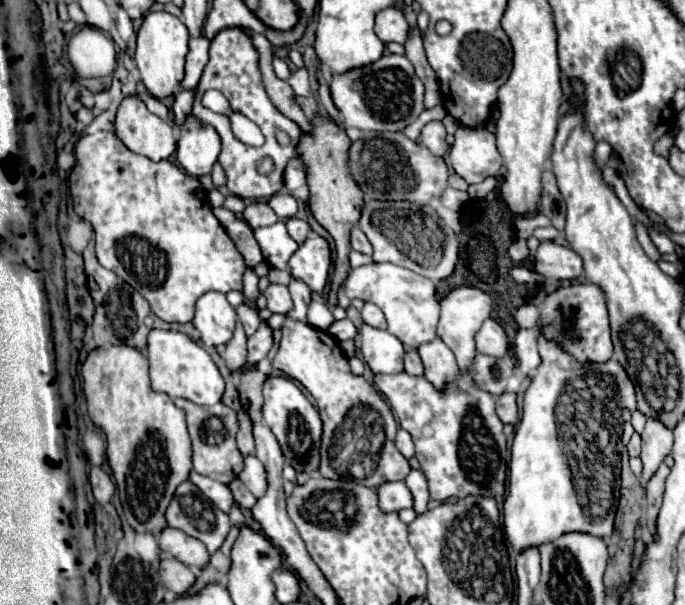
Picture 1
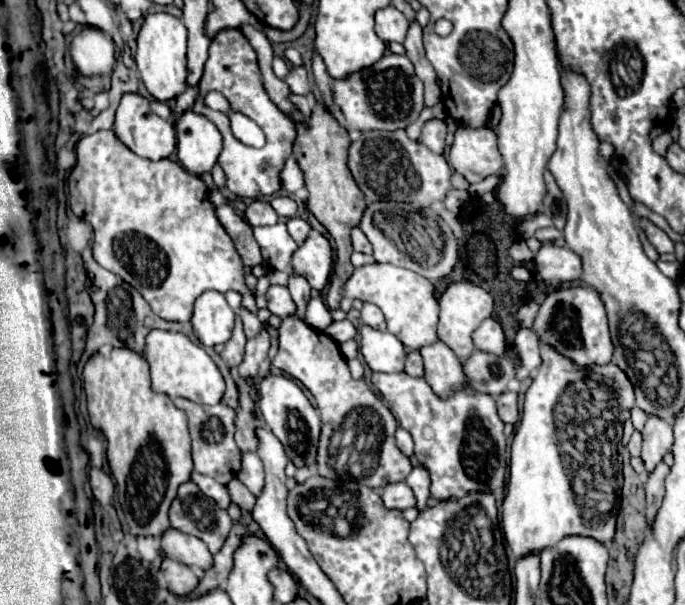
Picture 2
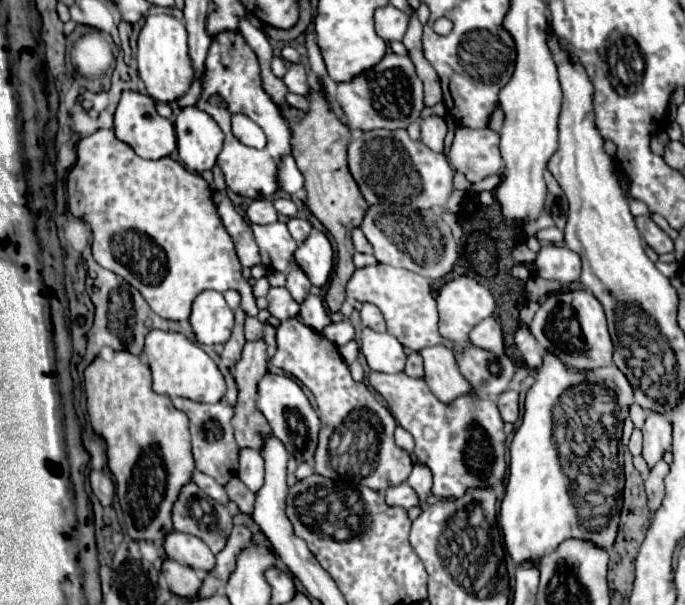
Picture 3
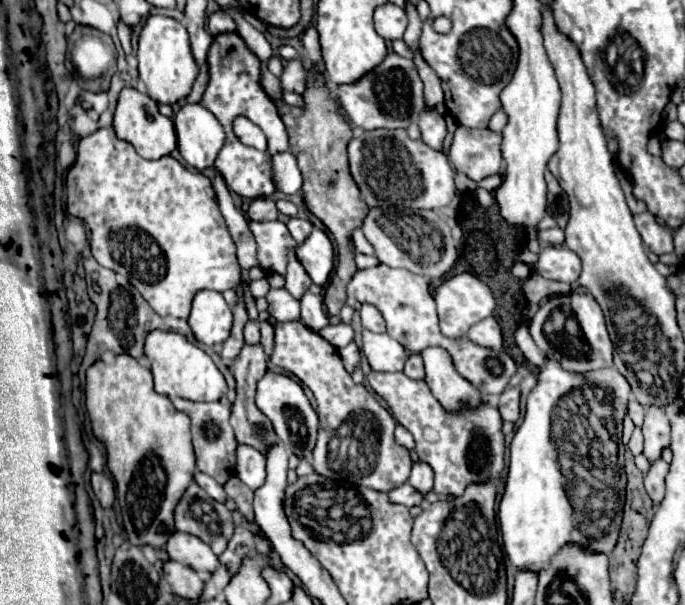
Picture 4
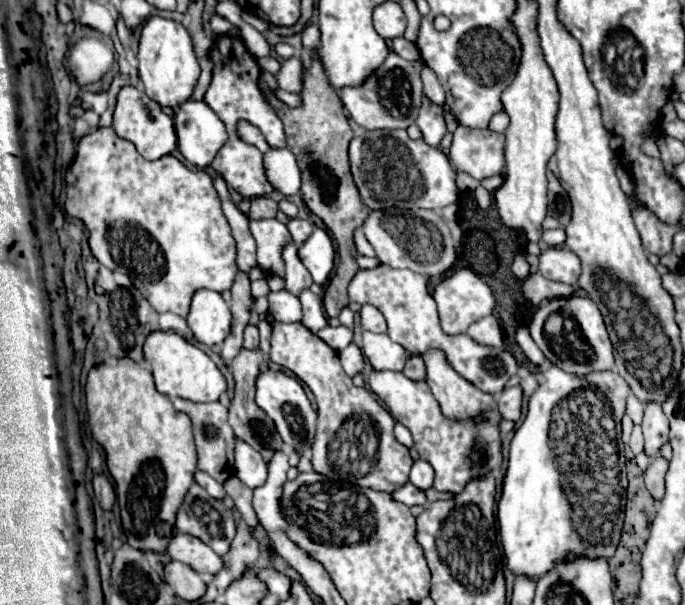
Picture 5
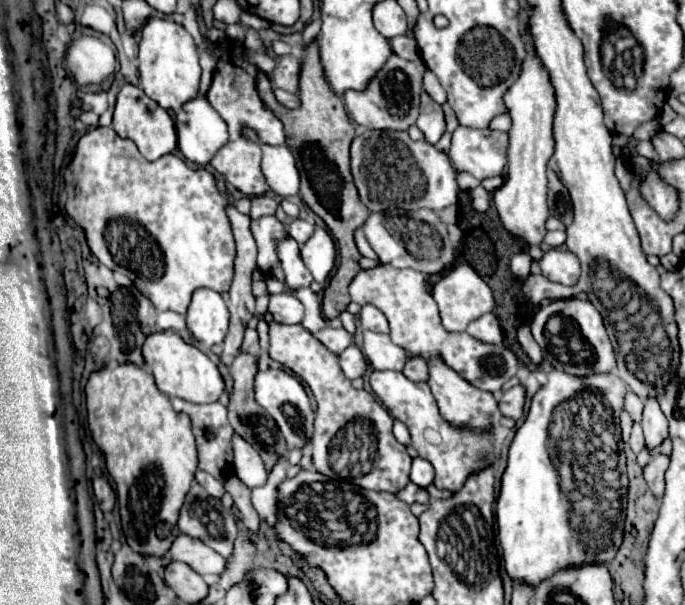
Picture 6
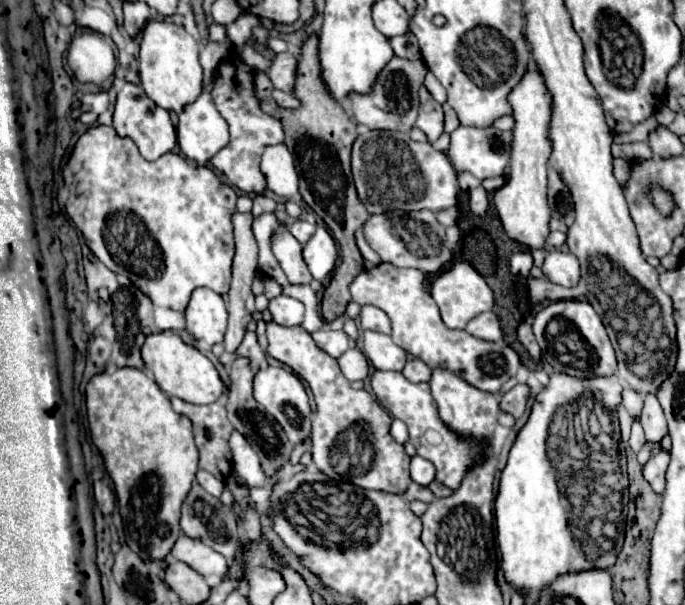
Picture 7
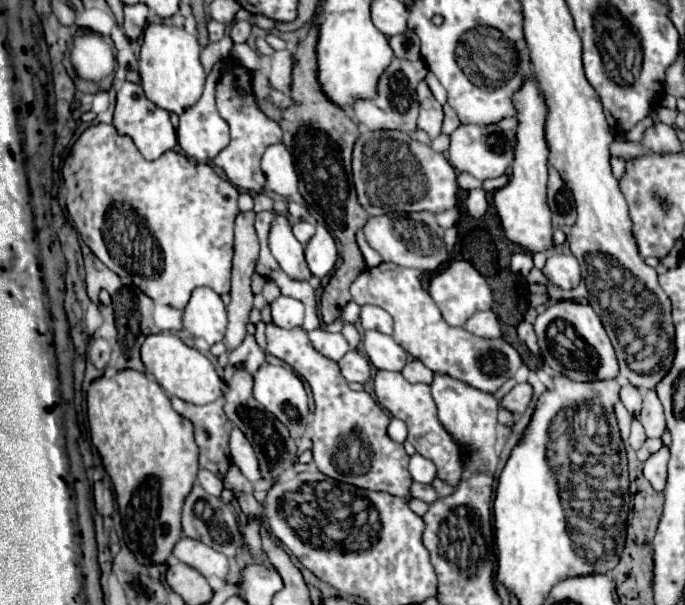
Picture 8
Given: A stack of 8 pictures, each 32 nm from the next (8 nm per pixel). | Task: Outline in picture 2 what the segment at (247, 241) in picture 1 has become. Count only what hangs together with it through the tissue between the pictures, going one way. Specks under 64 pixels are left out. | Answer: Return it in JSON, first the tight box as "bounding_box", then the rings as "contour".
{"bounding_box":[216,204,262,268],"contour":[[[222,204],[220,208],[216,208],[216,216],[222,222],[222,226],[226,228],[228,236],[234,240],[236,250],[242,256],[244,266],[252,268],[256,264],[262,264],[260,246],[254,240],[252,226],[242,216],[238,216],[238,212],[232,210],[228,204]]]}

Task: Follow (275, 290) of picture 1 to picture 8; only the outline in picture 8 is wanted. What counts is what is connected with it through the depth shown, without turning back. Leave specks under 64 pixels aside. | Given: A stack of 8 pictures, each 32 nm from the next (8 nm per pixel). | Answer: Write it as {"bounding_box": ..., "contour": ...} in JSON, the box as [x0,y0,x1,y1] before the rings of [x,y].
{"bounding_box":[270,296,304,328],"contour":[[[278,296],[274,302],[270,302],[272,308],[272,320],[280,328],[296,328],[302,326],[304,320],[304,304],[290,296]]]}

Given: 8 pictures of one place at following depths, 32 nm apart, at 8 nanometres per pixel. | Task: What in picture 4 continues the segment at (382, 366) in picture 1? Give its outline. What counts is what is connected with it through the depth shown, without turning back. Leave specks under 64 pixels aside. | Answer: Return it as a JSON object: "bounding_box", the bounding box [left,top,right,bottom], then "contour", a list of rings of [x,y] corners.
{"bounding_box":[362,330,408,372],"contour":[[[370,330],[362,332],[364,344],[362,352],[368,358],[368,364],[376,372],[400,372],[408,358],[404,346],[392,340],[388,334],[376,334]]]}

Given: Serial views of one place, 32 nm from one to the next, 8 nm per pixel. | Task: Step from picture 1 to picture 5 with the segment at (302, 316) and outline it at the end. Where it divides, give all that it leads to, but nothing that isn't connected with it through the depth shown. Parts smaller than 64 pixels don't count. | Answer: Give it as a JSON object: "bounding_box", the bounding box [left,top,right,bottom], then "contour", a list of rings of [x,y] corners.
{"bounding_box":[282,244,312,296],"contour":[[[288,244],[282,252],[284,256],[284,262],[286,262],[286,290],[294,296],[300,296],[302,290],[310,288],[312,286],[312,276],[310,272],[304,268],[304,264],[300,262],[298,254],[296,254],[296,246],[294,244]]]}

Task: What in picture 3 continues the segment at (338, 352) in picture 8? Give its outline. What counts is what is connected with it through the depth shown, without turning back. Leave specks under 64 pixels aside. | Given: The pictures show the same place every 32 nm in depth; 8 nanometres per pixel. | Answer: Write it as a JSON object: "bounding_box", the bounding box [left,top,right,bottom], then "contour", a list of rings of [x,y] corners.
{"bounding_box":[322,320,354,346],"contour":[[[342,320],[338,324],[330,324],[322,330],[322,334],[332,340],[336,346],[342,346],[354,338],[354,326],[348,320]]]}

